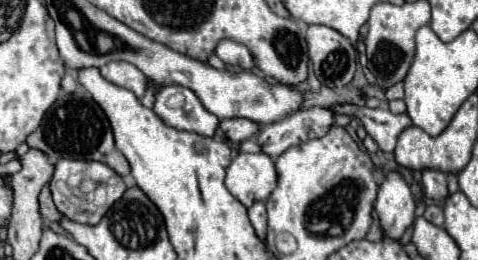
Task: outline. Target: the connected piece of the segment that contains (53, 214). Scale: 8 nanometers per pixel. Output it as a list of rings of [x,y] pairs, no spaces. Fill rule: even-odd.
[[[48,185],[42,187],[42,191],[40,191],[40,195],[38,195],[38,201],[40,201],[40,215],[44,217],[46,223],[48,223],[48,221],[54,223],[54,221],[60,219],[60,213],[56,211],[56,207],[54,207],[54,203],[52,203],[52,197],[50,197],[50,189],[48,189]]]

